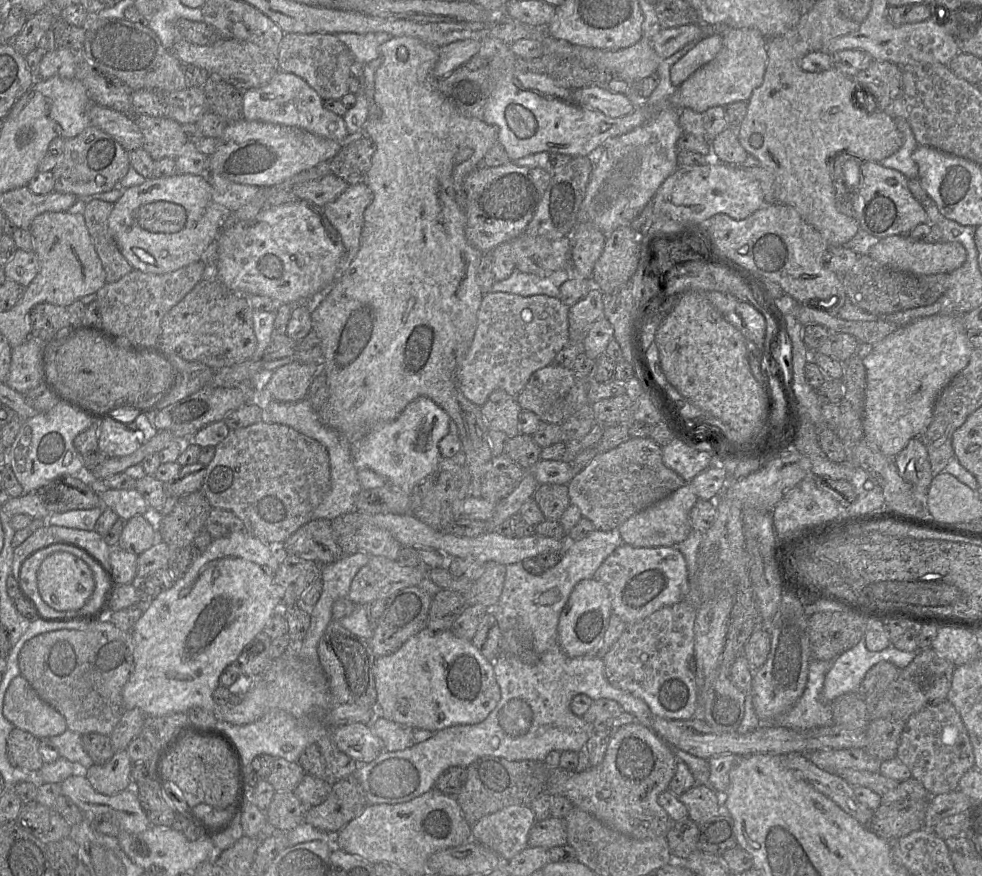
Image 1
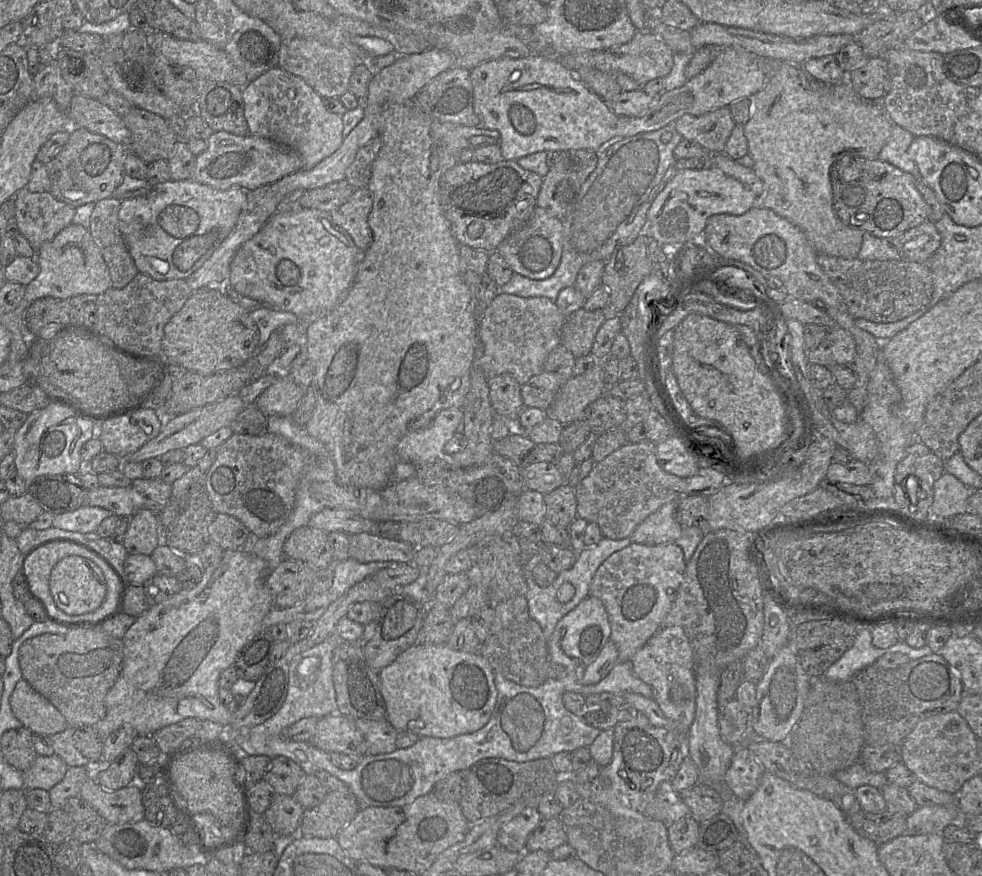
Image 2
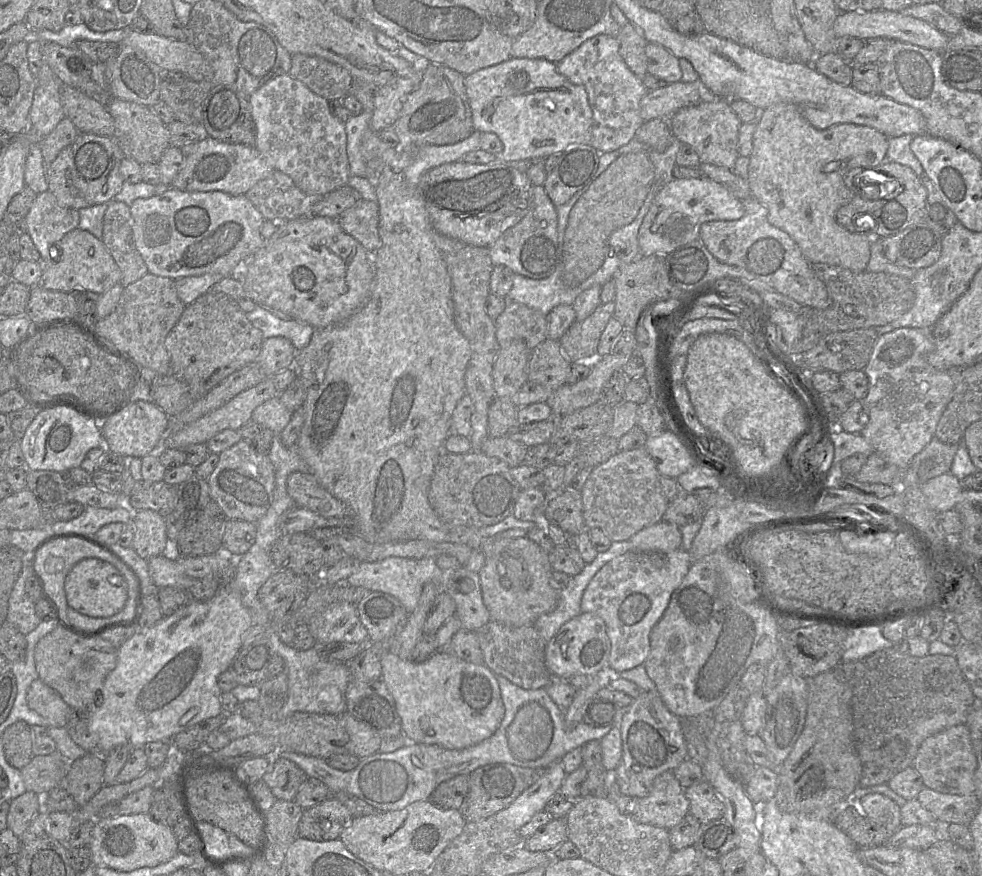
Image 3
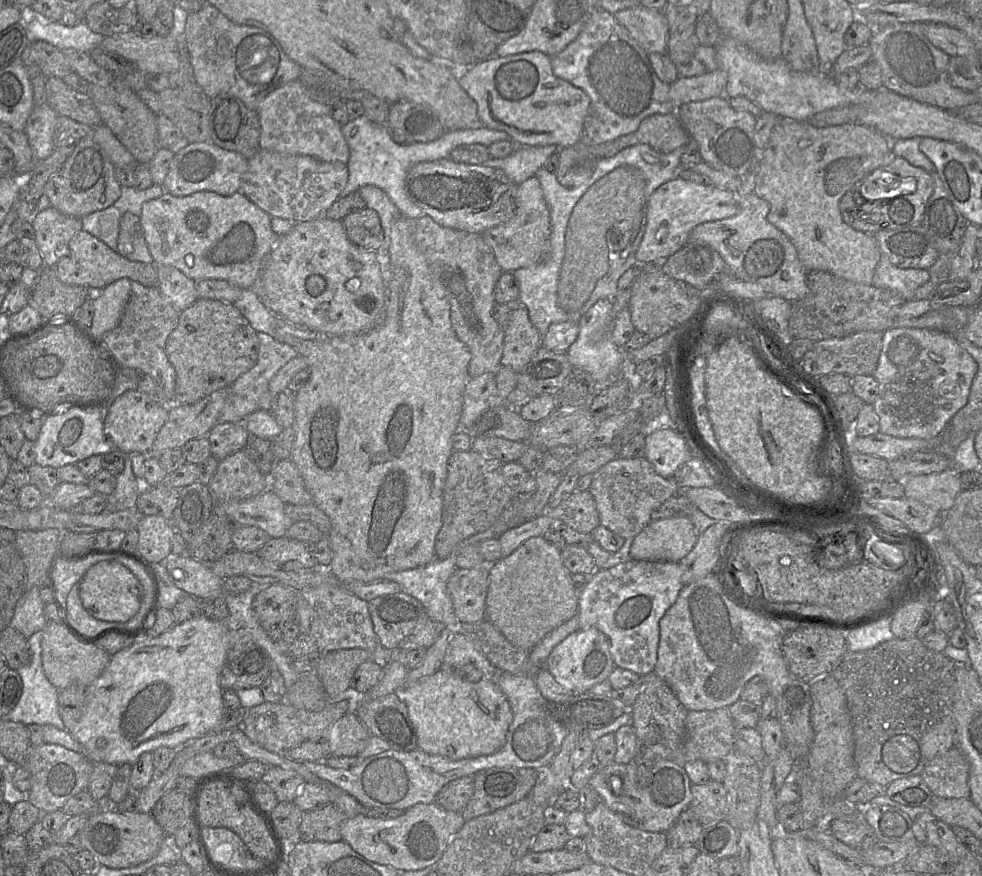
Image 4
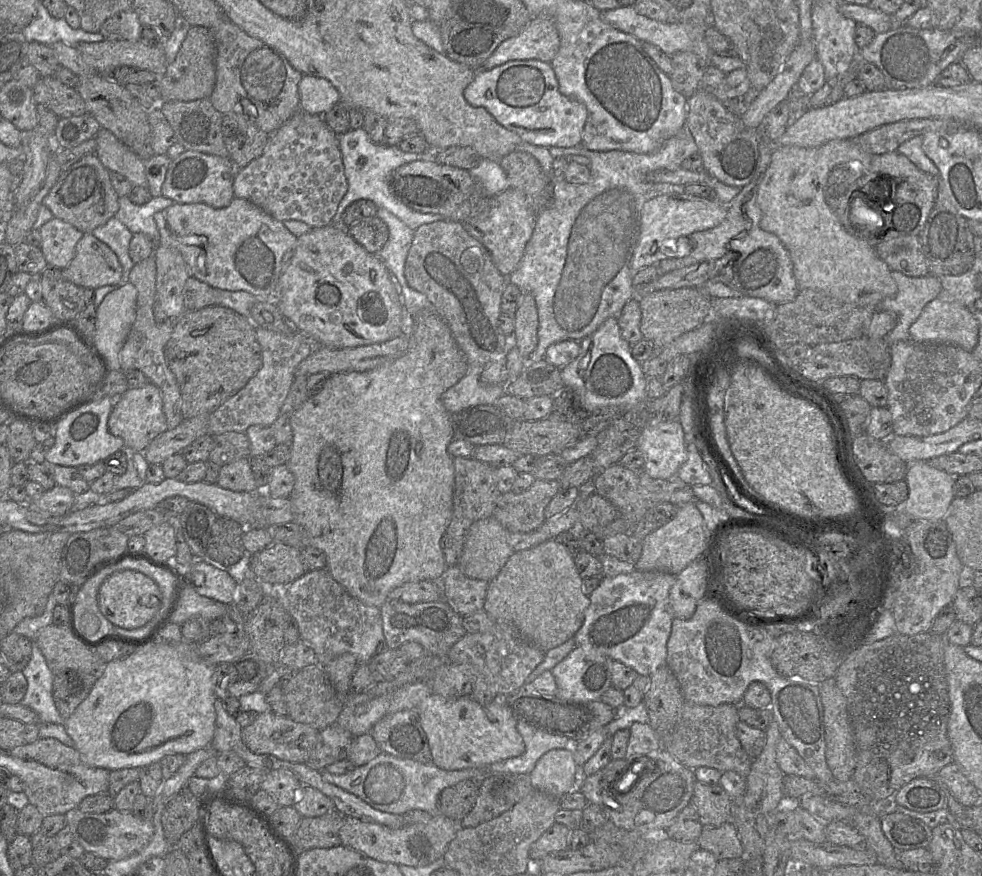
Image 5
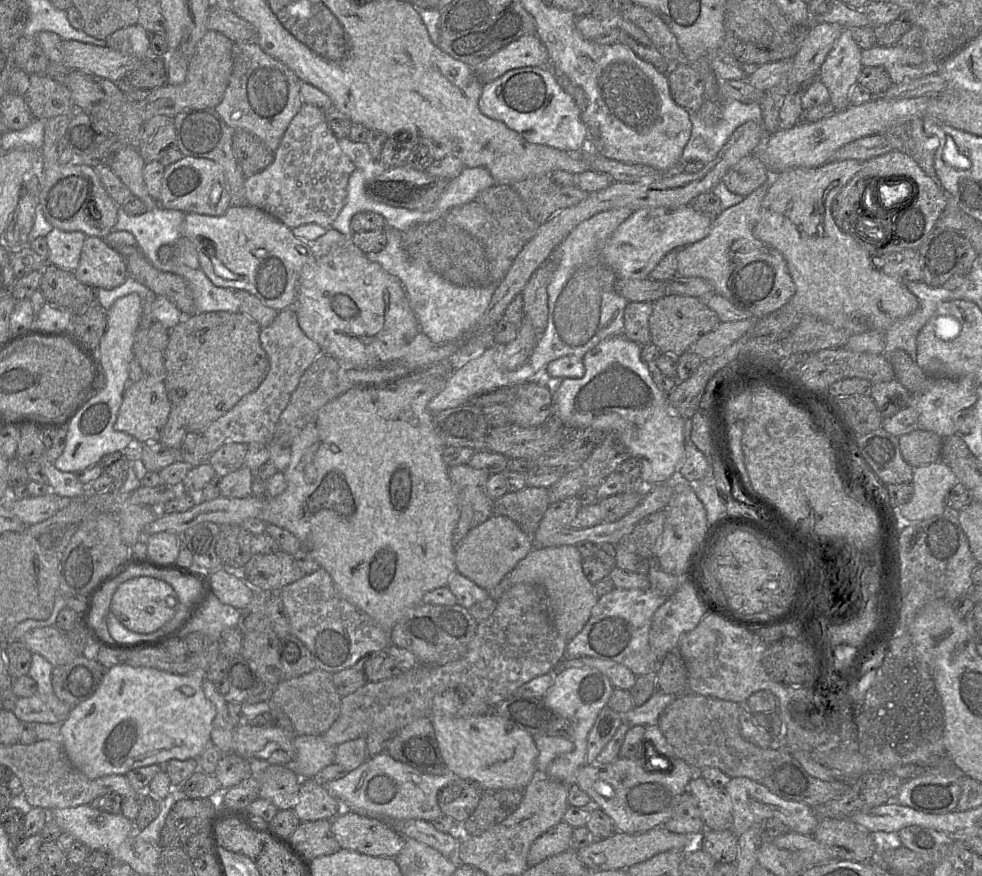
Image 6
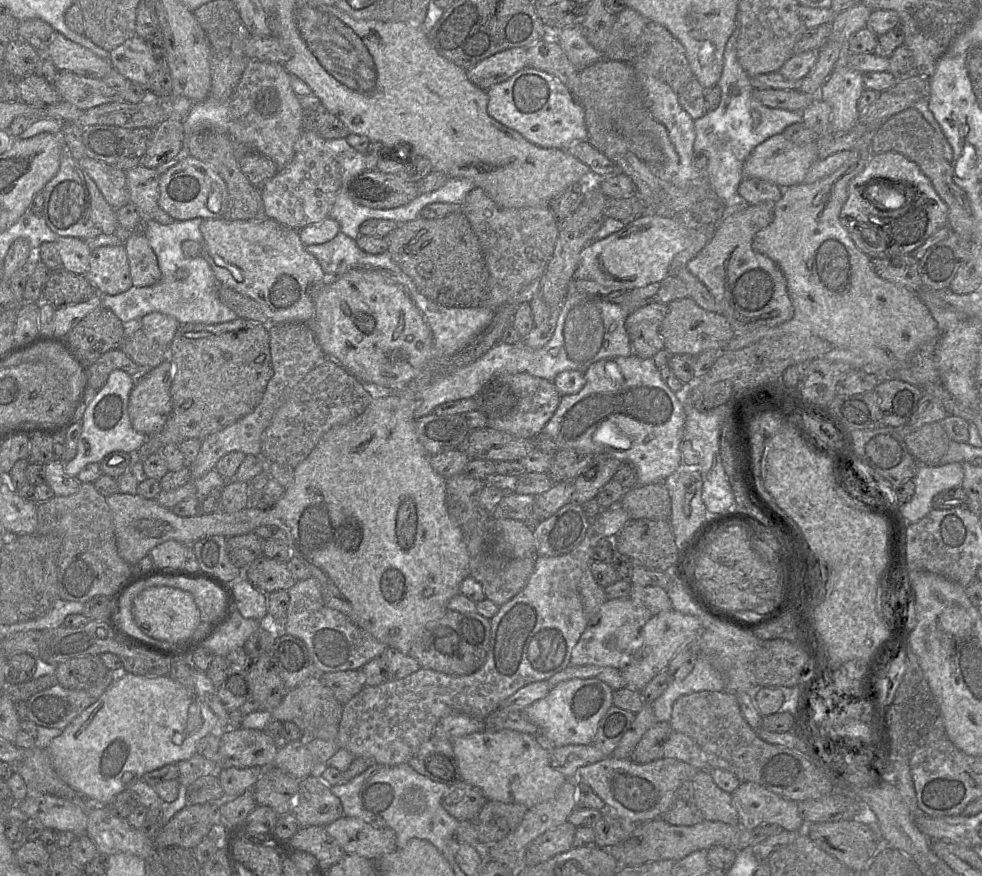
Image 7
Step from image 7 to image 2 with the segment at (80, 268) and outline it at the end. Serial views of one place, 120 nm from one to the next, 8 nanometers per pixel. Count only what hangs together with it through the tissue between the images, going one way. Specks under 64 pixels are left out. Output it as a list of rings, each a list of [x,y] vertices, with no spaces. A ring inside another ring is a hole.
[[[20,190],[14,197],[15,216],[20,234],[38,249],[73,223],[76,208],[57,200],[50,191]]]

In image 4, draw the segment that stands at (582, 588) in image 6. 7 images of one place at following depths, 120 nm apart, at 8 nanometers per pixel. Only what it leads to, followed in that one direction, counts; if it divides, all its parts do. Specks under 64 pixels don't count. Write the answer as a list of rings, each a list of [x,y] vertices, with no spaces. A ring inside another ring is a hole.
[[[543,536],[524,541],[508,556],[488,567],[486,617],[513,645],[531,650],[549,632],[578,613],[579,594],[571,579],[572,573],[563,563],[561,550]]]

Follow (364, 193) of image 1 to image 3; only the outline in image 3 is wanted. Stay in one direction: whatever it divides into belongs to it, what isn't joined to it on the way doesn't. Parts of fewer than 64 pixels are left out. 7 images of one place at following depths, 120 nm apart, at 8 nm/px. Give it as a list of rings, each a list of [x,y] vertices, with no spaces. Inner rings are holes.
[[[361,198],[341,213],[337,221],[342,229],[355,238],[368,252],[374,253],[380,247],[377,201]]]

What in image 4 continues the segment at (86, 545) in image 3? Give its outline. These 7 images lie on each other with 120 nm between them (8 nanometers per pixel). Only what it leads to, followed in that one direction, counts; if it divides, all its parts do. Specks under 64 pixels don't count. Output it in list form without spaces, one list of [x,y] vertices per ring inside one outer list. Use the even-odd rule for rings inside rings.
[[[100,554],[100,555],[90,555],[87,557],[76,557],[68,558],[58,555],[53,562],[50,570],[49,577],[52,580],[54,592],[55,592],[55,602],[62,610],[62,616],[66,616],[66,601],[67,597],[75,584],[79,584],[84,574],[87,570],[94,564],[101,561],[118,561],[122,565],[125,565],[120,561],[120,556],[112,554]]]

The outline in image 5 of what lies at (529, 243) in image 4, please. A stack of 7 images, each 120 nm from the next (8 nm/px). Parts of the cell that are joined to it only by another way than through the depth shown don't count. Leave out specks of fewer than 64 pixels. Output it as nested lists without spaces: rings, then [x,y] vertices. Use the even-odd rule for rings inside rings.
[[[509,188],[490,197],[489,205],[483,212],[461,223],[467,232],[480,241],[490,252],[500,273],[504,276],[510,276],[518,267],[526,245],[533,235],[537,216],[524,193],[516,188]]]

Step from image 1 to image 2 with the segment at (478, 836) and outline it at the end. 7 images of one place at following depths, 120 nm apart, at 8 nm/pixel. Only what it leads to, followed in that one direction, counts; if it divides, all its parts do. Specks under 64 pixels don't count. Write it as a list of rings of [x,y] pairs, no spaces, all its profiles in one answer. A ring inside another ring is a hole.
[[[535,807],[525,808],[501,827],[497,836],[497,845],[511,852],[525,852],[527,839],[541,820],[542,817]]]

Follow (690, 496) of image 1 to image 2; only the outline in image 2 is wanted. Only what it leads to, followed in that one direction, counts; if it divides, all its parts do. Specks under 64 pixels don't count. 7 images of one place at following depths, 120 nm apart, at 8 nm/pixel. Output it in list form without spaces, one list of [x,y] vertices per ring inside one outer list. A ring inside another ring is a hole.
[[[678,500],[666,503],[646,517],[631,533],[631,541],[647,545],[675,542],[683,528],[676,519],[677,504]]]

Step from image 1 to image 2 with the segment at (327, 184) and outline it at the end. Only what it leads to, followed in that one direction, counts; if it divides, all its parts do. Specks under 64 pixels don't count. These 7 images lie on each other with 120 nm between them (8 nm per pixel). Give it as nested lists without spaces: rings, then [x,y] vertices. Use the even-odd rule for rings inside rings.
[[[343,179],[326,186],[306,190],[299,199],[299,206],[331,212],[349,200],[356,190]]]

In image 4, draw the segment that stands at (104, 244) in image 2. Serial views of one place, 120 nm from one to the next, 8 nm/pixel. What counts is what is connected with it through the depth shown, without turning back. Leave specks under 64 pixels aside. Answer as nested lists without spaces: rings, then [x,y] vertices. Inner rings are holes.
[[[130,212],[120,217],[117,252],[130,261],[153,263],[140,218]]]

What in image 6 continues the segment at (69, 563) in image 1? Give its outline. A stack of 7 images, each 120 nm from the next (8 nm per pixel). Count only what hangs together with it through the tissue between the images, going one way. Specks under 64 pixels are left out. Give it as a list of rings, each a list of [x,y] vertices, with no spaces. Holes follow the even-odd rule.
[[[148,576],[129,579],[121,583],[114,592],[110,612],[128,630],[140,634],[149,634],[169,622],[178,604],[178,596],[168,583]]]

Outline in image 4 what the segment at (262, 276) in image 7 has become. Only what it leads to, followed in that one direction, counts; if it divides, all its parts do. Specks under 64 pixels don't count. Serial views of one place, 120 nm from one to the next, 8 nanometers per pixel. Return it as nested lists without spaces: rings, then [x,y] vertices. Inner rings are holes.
[[[200,191],[187,196],[165,192],[144,203],[139,218],[156,266],[177,268],[194,281],[226,280],[241,289],[254,288],[268,255],[279,239],[272,230],[271,216],[240,192],[231,196],[222,196],[211,191]]]

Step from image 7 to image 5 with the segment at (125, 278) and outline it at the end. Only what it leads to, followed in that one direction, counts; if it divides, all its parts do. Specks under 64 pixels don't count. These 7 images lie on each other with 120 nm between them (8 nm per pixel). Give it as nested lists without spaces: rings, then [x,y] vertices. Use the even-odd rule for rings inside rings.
[[[92,233],[83,234],[72,261],[61,271],[73,284],[93,290],[124,280],[124,271],[117,255]]]

